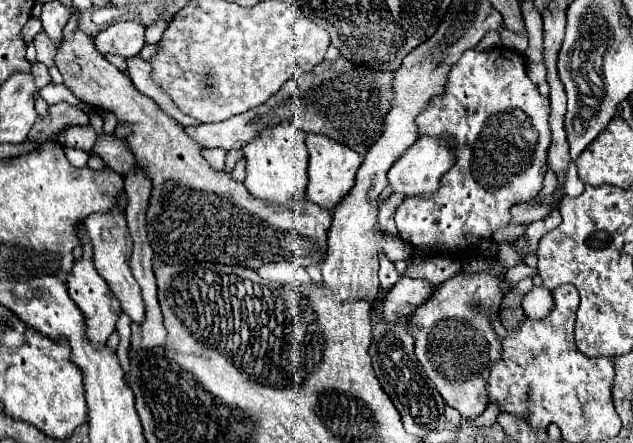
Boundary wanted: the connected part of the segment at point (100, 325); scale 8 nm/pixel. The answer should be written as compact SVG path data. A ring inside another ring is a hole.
M83 228L79 230L79 238L81 238L81 244L83 244L83 260L75 262L71 272L67 274L67 290L69 290L71 300L77 304L77 308L85 316L85 336L89 338L89 344L103 346L107 342L107 338L111 336L111 332L115 330L115 322L121 314L121 306L119 306L119 300L115 298L115 294L109 290L109 284L97 274L97 270L91 262L93 250L91 250L91 244L87 242L87 238L85 238Z

